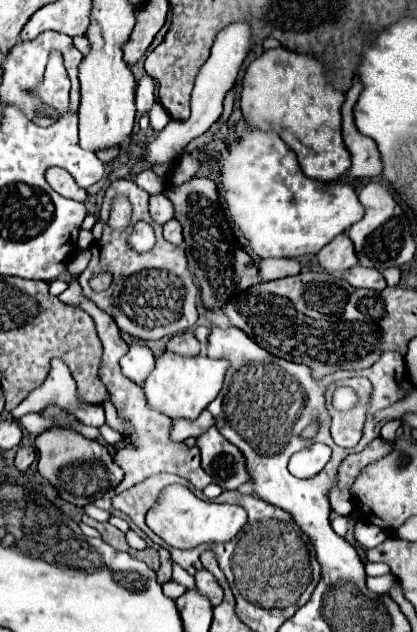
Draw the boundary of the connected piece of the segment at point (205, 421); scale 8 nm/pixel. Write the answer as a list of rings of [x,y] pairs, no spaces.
[[[203,410],[199,414],[199,418],[195,418],[195,420],[173,420],[169,434],[171,434],[171,440],[183,442],[189,436],[195,436],[195,438],[201,436],[201,432],[205,432],[213,424],[215,424],[215,420],[213,420],[211,412]]]

